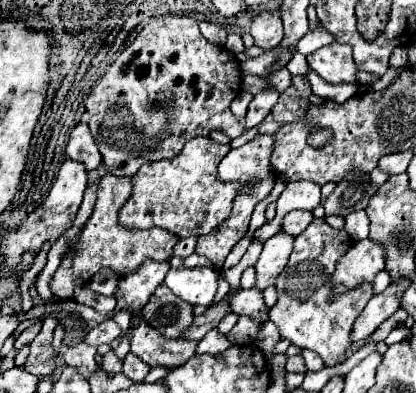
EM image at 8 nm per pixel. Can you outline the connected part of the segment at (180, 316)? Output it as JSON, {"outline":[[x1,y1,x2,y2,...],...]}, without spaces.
{"outline":[[160,285,142,309,142,319,160,331,166,339,180,339,184,331,192,325,194,307,184,303,178,295,172,295,168,287]]}

